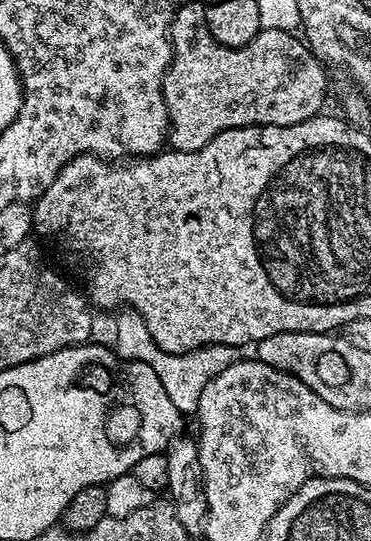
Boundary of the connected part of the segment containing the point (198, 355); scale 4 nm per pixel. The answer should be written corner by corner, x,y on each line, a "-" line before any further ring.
124,311
116,321
116,354
127,361
141,361
154,367
154,375
158,375
162,387
166,387
166,395
170,395
170,403
178,407
178,411
185,415
196,412
196,405
200,401
202,391
214,375
226,371
235,361
241,360
242,353
235,345
207,345
205,349
195,349
189,353
167,353
152,342
148,334
148,326
143,317
135,311

